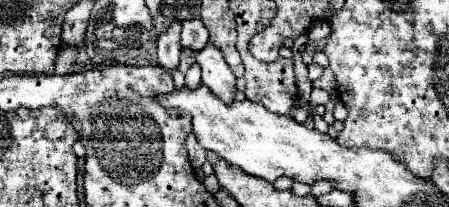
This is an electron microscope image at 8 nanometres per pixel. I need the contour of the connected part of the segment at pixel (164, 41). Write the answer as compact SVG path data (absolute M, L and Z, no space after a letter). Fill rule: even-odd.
M171 22L171 26L159 36L157 42L157 64L163 66L167 72L179 66L179 54L181 54L179 32L181 32L181 24Z

